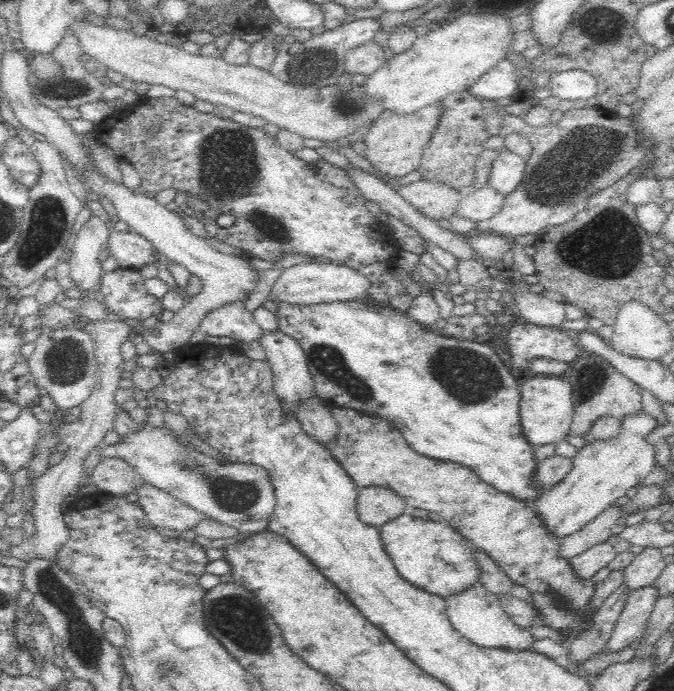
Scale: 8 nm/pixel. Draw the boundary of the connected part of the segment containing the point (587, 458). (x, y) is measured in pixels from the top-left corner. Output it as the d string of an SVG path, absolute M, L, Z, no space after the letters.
M642 410L633 415L623 416L620 424L618 436L586 443L574 456L570 472L530 503L548 527L548 531L560 537L560 540L578 532L618 498L627 496L627 492L639 486L639 482L655 468L654 446L648 443L646 438L656 428L656 419Z

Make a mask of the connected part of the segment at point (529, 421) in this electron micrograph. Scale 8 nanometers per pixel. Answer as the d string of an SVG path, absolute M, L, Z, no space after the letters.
M530 375L525 379L520 381L519 388L519 415L524 437L532 447L562 442L569 434L575 410L570 382L563 376Z

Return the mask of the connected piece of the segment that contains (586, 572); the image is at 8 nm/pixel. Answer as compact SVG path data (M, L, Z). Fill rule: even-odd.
M603 542L585 550L569 561L572 565L572 571L576 575L582 577L582 579L590 580L596 571L608 566L616 558L616 555L617 552L614 547L609 542Z

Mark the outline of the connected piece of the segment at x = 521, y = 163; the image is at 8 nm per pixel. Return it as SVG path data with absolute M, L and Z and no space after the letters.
M506 146L498 149L499 153L493 160L488 184L506 198L523 179L527 161Z

